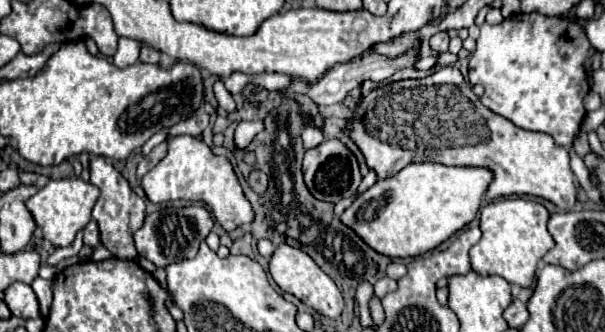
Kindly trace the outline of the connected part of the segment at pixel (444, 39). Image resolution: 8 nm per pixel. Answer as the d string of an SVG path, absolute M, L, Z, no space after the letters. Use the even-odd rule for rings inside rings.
M436 33L434 37L430 37L430 47L436 51L436 53L444 53L448 51L448 33Z

